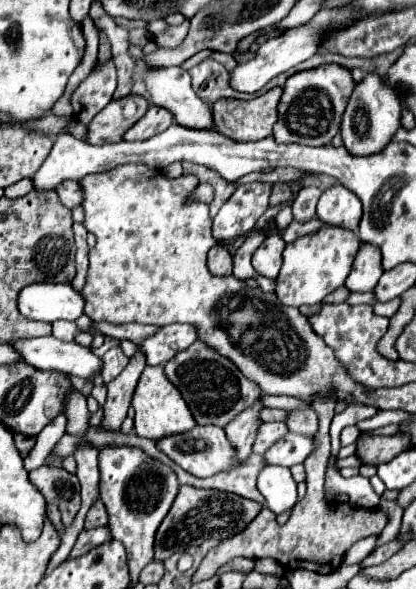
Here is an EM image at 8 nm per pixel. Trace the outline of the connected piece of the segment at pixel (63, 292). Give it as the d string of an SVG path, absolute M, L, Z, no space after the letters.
M31 284L19 294L19 312L29 320L75 322L83 306L83 296L71 284Z

